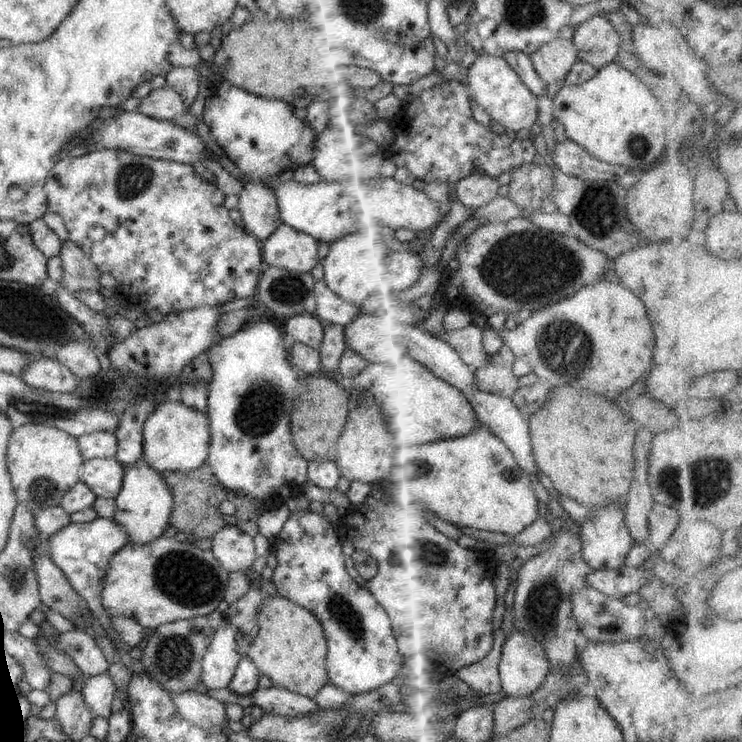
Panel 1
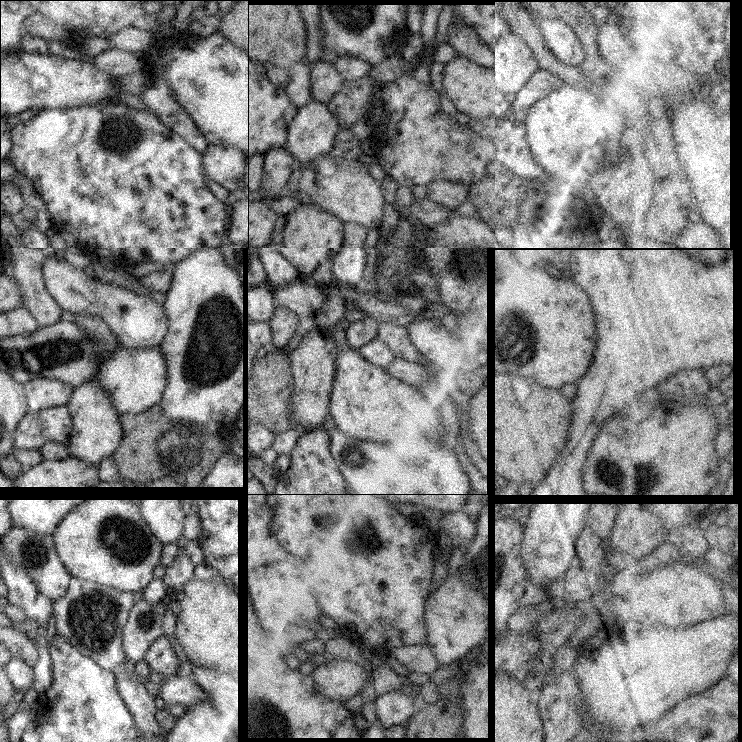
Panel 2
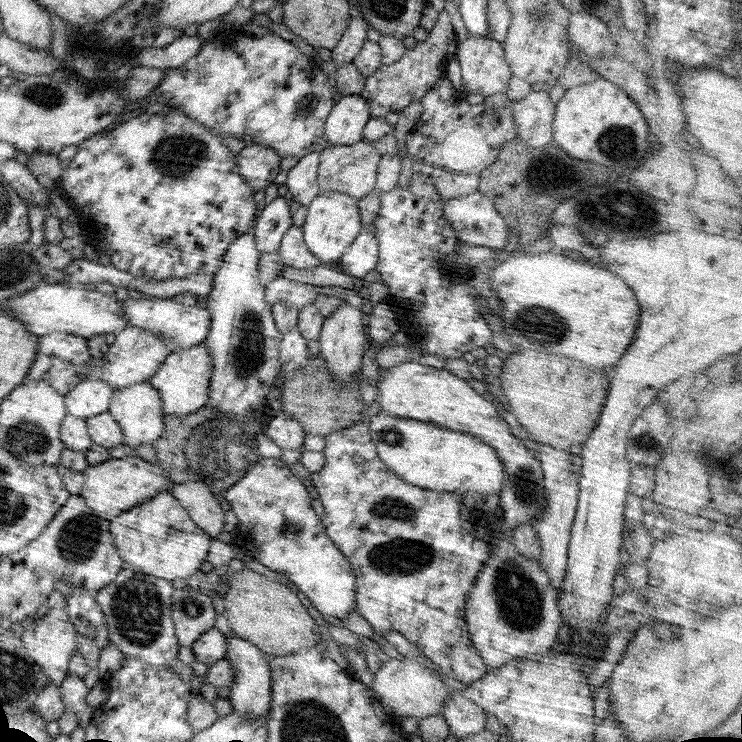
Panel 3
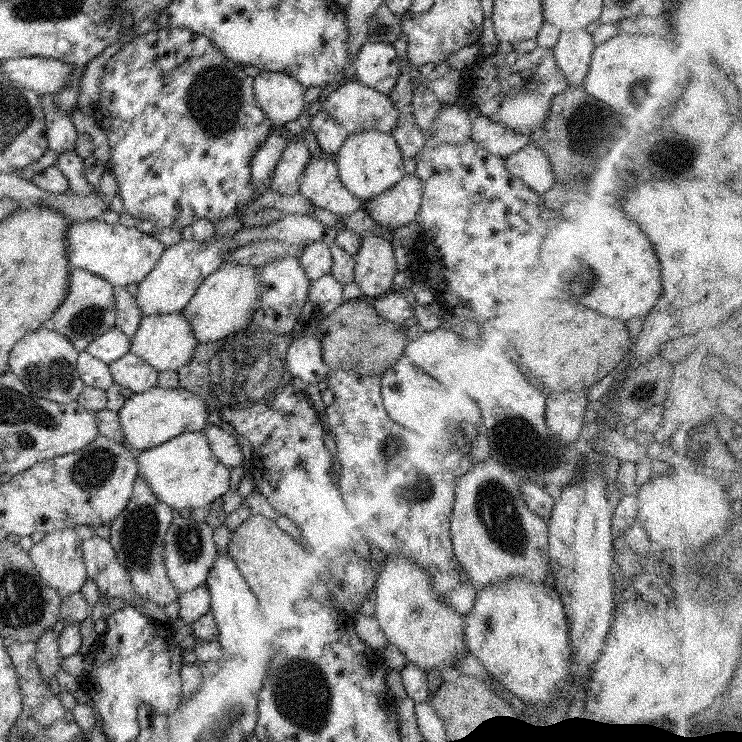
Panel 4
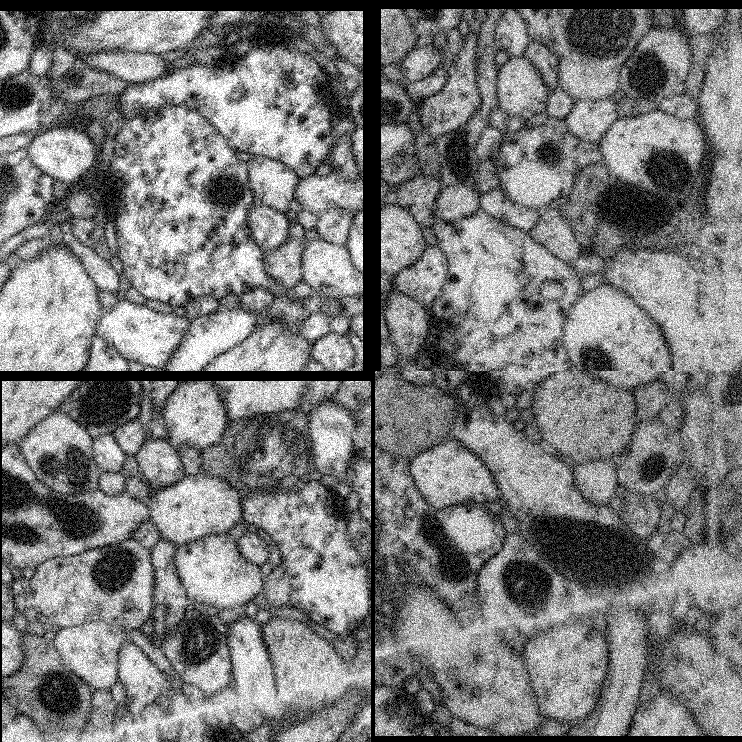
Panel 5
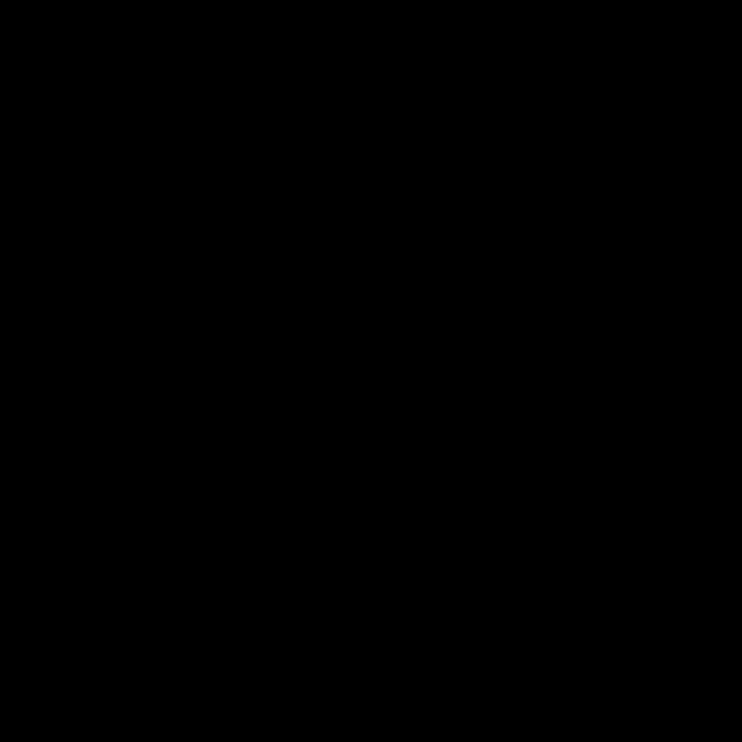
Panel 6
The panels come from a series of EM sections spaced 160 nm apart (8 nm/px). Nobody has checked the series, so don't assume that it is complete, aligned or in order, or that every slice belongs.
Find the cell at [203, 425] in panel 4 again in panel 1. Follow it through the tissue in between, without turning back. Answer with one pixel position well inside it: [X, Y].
[84, 551]

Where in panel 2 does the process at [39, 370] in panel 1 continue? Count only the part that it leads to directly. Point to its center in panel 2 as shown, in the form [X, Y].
[20, 322]

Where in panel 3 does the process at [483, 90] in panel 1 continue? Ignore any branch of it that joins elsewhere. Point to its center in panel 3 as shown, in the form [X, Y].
[483, 61]

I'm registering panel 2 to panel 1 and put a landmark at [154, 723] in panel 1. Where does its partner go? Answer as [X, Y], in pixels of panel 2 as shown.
[73, 683]

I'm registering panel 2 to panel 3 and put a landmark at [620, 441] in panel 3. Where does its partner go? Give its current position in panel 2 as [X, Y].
[572, 461]

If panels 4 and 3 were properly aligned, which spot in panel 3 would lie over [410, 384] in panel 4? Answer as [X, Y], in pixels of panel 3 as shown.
[402, 433]

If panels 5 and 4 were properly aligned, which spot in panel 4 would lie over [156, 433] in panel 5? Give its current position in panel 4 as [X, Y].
[133, 347]

